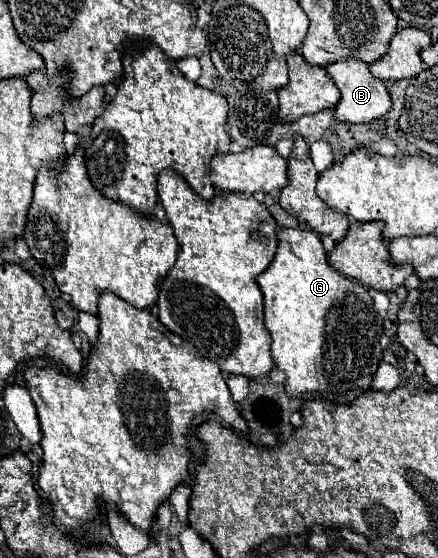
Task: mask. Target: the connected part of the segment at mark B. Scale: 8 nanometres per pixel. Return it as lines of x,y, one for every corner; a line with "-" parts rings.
347,58
347,60
337,60
333,64
327,64
327,72
329,76
335,80
337,88
341,90
341,100
335,106
335,116
339,122
349,122
349,124
363,124
363,122
371,122
377,116
383,116
391,110
391,94
387,84
383,84
383,80
375,78
369,72
369,64
363,60
355,60
355,58

